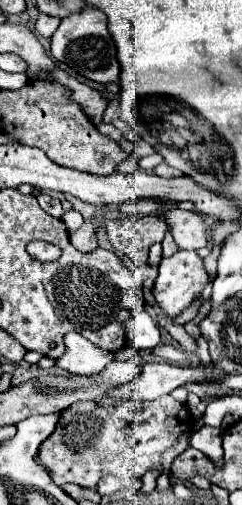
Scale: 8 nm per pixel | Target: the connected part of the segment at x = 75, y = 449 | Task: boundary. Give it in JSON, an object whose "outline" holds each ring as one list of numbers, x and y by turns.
{"outline":[[172,396,150,402,130,400,110,408,98,408,94,402,80,402,62,416,56,432,42,442,38,460,48,468,50,478,58,486,72,482,82,488,96,488,104,474,144,476,150,468,162,468,160,454,192,426,192,414]]}

